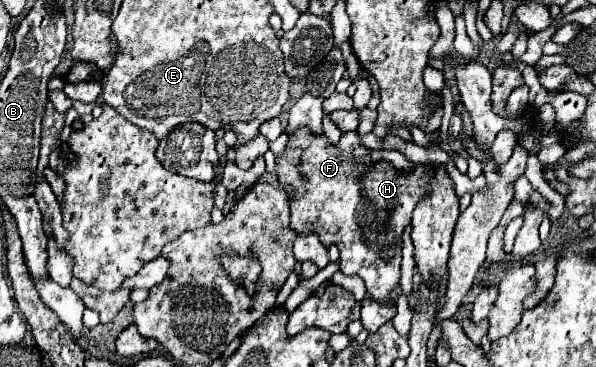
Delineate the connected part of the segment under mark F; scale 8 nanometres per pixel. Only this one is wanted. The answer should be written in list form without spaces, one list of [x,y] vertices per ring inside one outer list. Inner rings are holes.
[[[299,129],[295,135],[289,137],[287,153],[277,157],[277,173],[279,183],[293,185],[295,197],[291,201],[291,229],[297,233],[319,233],[319,239],[325,247],[335,243],[341,251],[341,271],[359,275],[365,285],[367,293],[379,303],[393,303],[389,299],[391,291],[399,285],[401,279],[401,255],[393,257],[393,261],[381,261],[377,253],[365,249],[361,241],[361,229],[357,229],[355,211],[361,205],[361,185],[357,185],[357,177],[361,169],[369,165],[369,149],[361,145],[357,131],[345,133],[337,145],[331,145],[325,135],[317,137],[311,135],[307,129]],[[299,175],[307,175],[307,181],[301,181]]]

